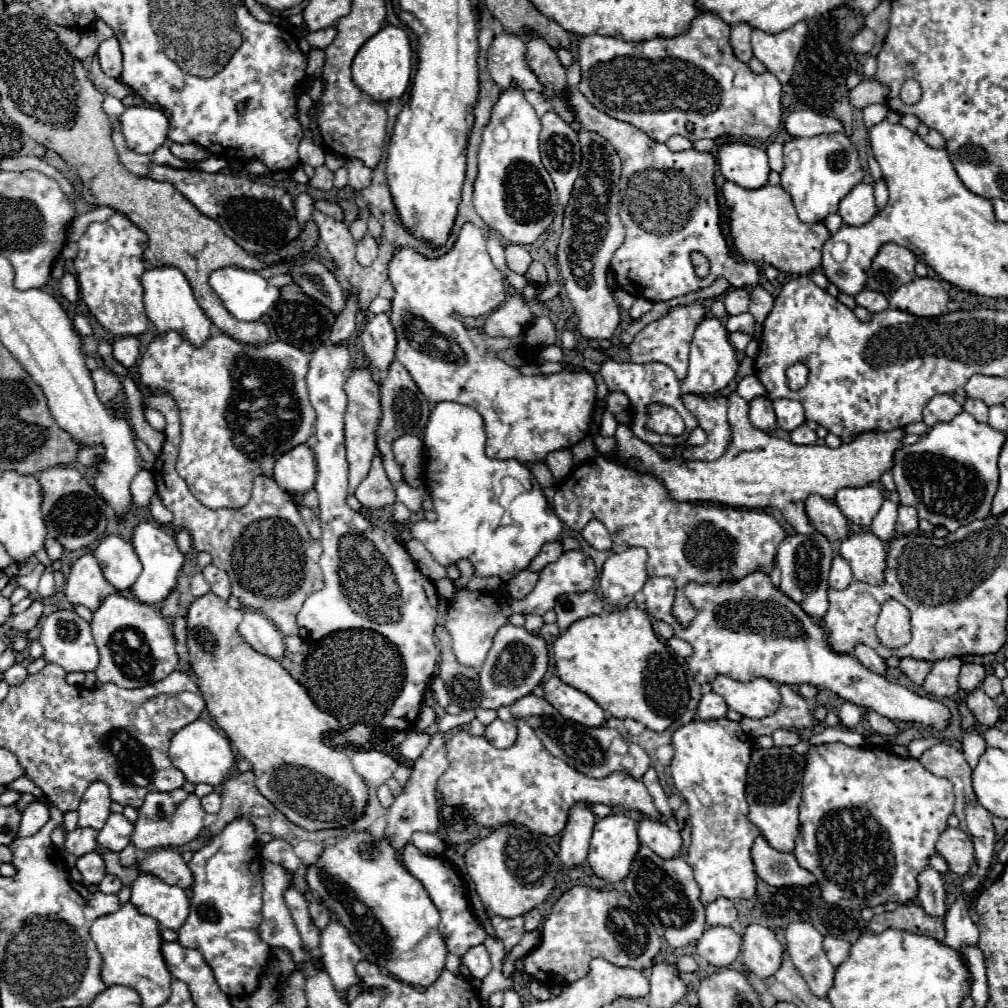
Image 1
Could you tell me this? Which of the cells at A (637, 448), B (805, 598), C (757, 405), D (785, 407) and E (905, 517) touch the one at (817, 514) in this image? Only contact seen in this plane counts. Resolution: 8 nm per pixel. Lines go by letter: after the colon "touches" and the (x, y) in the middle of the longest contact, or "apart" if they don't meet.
A: touches (804, 507)
B: touches (824, 536)
C: apart
D: apart
E: apart

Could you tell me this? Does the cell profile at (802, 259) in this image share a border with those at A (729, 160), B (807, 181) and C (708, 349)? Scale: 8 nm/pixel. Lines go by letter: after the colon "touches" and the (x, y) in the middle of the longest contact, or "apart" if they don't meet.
A: touches (746, 188)
B: touches (796, 210)
C: apart

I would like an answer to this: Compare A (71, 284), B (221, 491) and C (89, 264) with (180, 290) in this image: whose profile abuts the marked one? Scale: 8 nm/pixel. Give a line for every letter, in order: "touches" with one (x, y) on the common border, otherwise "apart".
A: apart
B: touches (184, 337)
C: touches (142, 300)

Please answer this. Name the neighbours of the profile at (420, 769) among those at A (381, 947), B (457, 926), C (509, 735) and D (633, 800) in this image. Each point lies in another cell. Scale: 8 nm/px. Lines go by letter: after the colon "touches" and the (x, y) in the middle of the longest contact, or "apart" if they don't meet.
A: touches (392, 846)
B: touches (404, 849)
C: apart
D: touches (444, 772)

